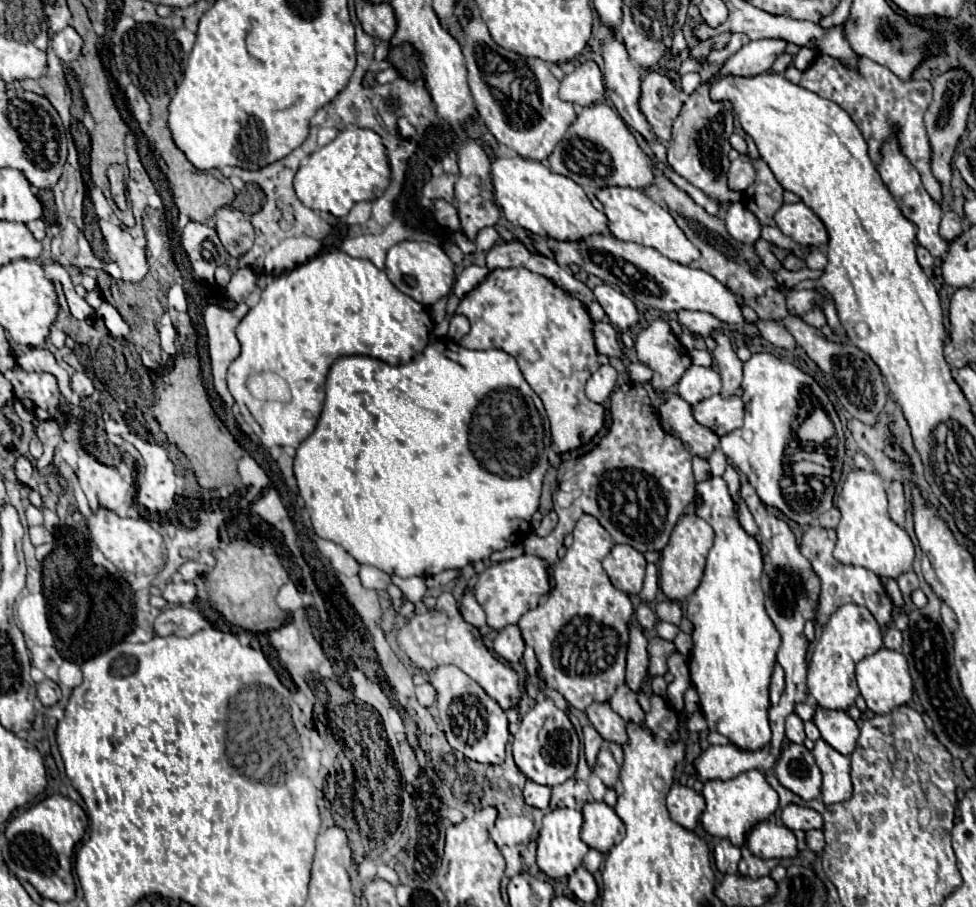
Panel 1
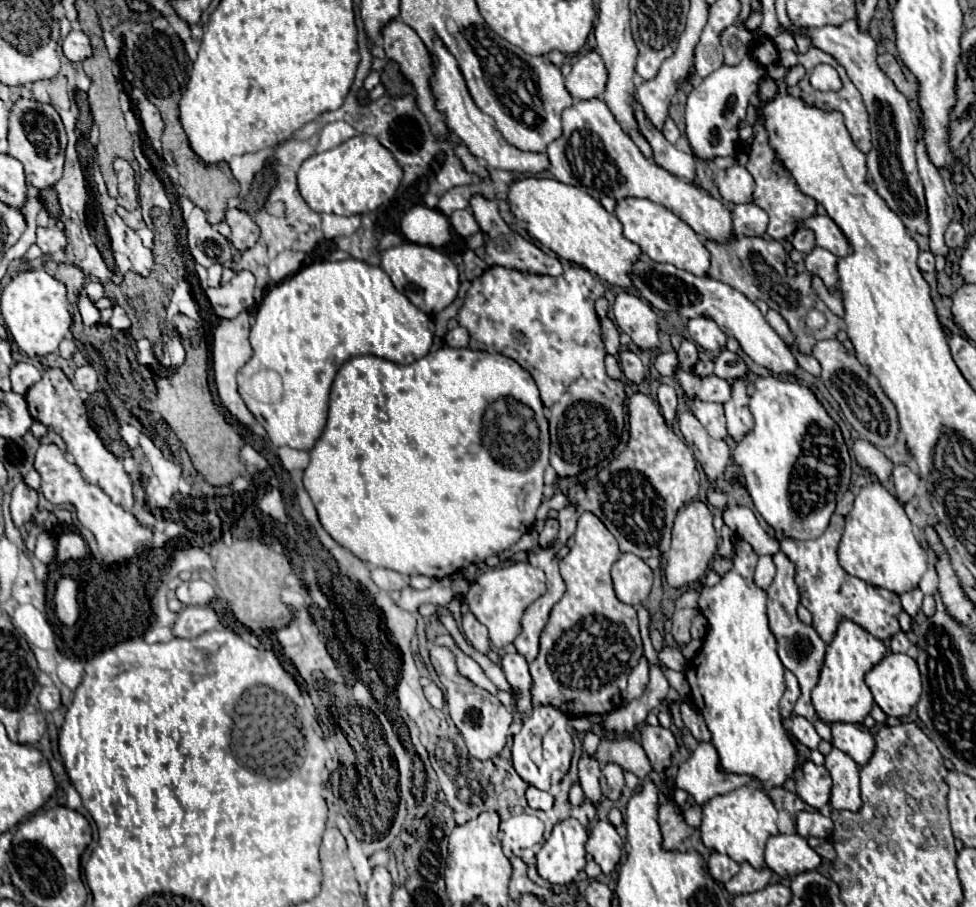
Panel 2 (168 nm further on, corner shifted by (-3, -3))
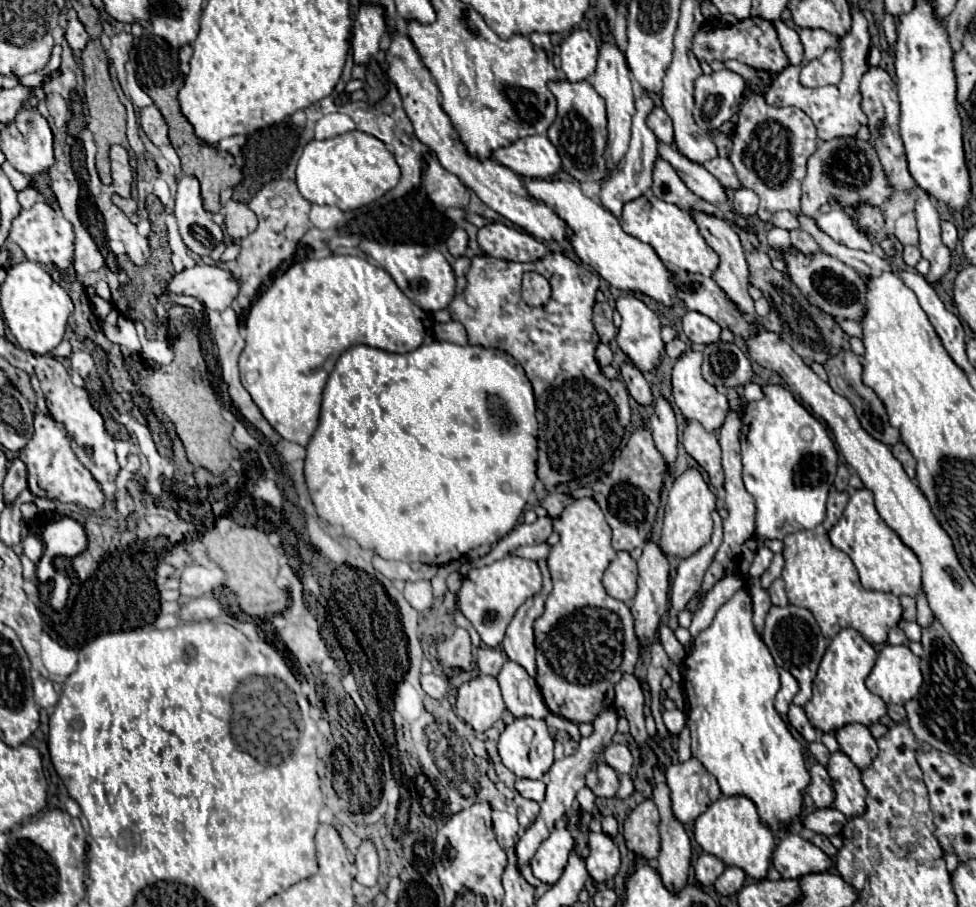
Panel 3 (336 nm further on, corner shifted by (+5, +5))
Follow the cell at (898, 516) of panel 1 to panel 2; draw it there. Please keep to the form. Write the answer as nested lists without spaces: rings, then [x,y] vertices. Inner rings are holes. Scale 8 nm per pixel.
[[[897,464],[893,470],[893,484],[899,500],[909,502],[915,496],[915,490],[919,486],[919,476],[907,464]]]

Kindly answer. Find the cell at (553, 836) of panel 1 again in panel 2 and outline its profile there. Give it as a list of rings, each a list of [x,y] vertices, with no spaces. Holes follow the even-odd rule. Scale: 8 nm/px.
[[[575,820],[559,822],[537,854],[537,872],[551,884],[571,884],[585,868],[587,830]]]

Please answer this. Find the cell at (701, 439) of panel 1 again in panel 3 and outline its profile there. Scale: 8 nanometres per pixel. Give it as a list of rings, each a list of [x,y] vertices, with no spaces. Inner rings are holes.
[[[687,420],[683,430],[683,446],[687,454],[693,456],[697,464],[707,472],[711,486],[719,488],[723,484],[723,474],[721,474],[721,448],[717,436],[713,432],[707,432],[697,420]]]

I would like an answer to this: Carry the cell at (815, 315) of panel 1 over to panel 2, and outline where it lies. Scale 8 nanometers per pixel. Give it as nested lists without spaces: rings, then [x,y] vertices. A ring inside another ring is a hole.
[[[733,238],[729,244],[717,244],[717,242],[705,240],[705,246],[711,252],[709,278],[715,278],[719,282],[729,284],[731,288],[745,294],[749,300],[763,300],[771,310],[779,312],[785,318],[785,322],[789,324],[789,328],[791,328],[791,332],[795,336],[793,346],[801,354],[811,354],[813,346],[817,344],[815,332],[805,328],[805,316],[807,316],[809,310],[817,308],[827,318],[827,324],[819,330],[819,340],[835,338],[835,334],[845,328],[845,322],[839,316],[835,316],[819,300],[819,296],[813,292],[813,288],[811,288],[811,272],[801,272],[801,276],[795,276],[795,278],[785,276],[787,252],[783,250],[781,242],[771,240],[771,238],[769,240],[767,238]]]

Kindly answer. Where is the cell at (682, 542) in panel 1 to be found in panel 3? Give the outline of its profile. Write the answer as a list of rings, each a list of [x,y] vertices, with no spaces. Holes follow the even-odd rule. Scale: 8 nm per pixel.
[[[687,470],[685,474],[681,474],[673,482],[671,492],[667,494],[665,518],[663,518],[663,530],[661,530],[661,542],[659,542],[661,550],[667,556],[673,556],[679,560],[699,552],[711,540],[711,532],[713,532],[711,512],[713,510],[715,510],[715,494],[709,490],[701,474],[697,470]]]

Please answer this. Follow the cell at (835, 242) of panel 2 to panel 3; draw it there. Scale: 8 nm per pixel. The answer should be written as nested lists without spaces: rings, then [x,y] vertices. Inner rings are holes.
[[[833,208],[827,214],[819,214],[815,222],[821,228],[821,232],[825,232],[837,244],[843,244],[847,248],[865,250],[865,252],[871,252],[873,250],[873,240],[867,234],[861,234],[853,226],[851,216],[845,214],[841,208]]]

